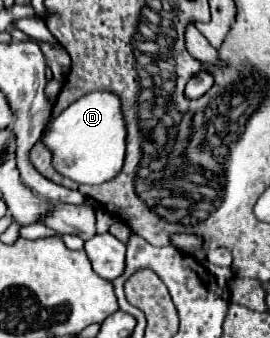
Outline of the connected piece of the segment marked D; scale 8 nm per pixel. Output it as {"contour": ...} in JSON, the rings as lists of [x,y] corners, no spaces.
{"contour":[[[107,90],[81,96],[57,118],[49,116],[41,134],[41,142],[53,154],[53,168],[79,184],[103,184],[113,180],[123,168],[125,138],[127,128],[121,100],[115,92]]]}

